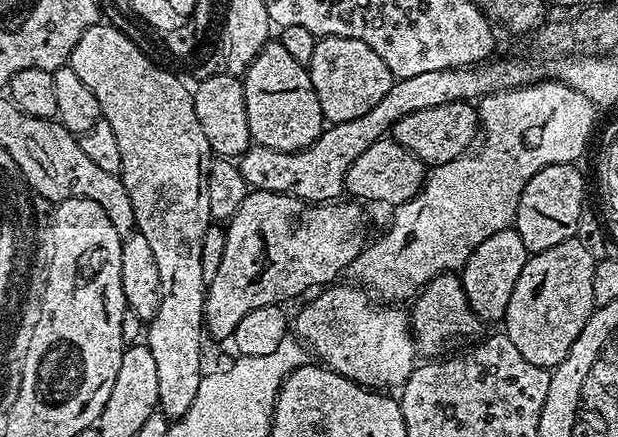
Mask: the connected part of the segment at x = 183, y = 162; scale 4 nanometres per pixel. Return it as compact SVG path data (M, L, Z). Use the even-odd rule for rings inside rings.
M97 21L85 29L85 33L81 33L81 41L77 41L69 65L96 95L103 118L109 121L117 137L117 146L121 148L119 175L129 193L129 201L133 201L135 231L145 237L153 258L157 260L157 273L161 276L161 301L158 313L146 324L145 342L157 364L158 410L174 421L189 413L189 405L193 405L197 397L197 385L201 385L205 374L203 306L207 292L201 269L201 244L205 242L205 233L213 225L205 170L207 155L212 154L212 149L209 141L205 141L201 121L197 121L197 109L193 109L192 88L186 87L173 72L158 67L143 49L111 23Z

